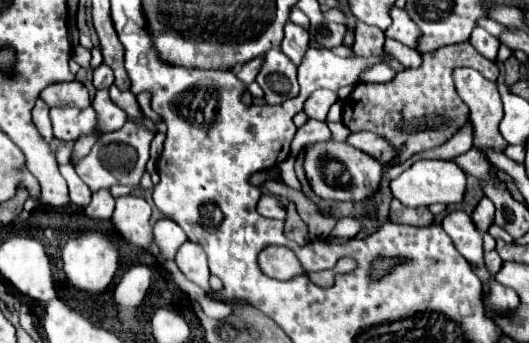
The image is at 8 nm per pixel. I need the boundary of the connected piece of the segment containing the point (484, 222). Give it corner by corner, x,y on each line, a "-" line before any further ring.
483,197
479,201
479,205
475,207
475,211
473,211
473,221
475,221
477,229
487,231
489,225
493,223
493,217
495,217
495,205
489,197

